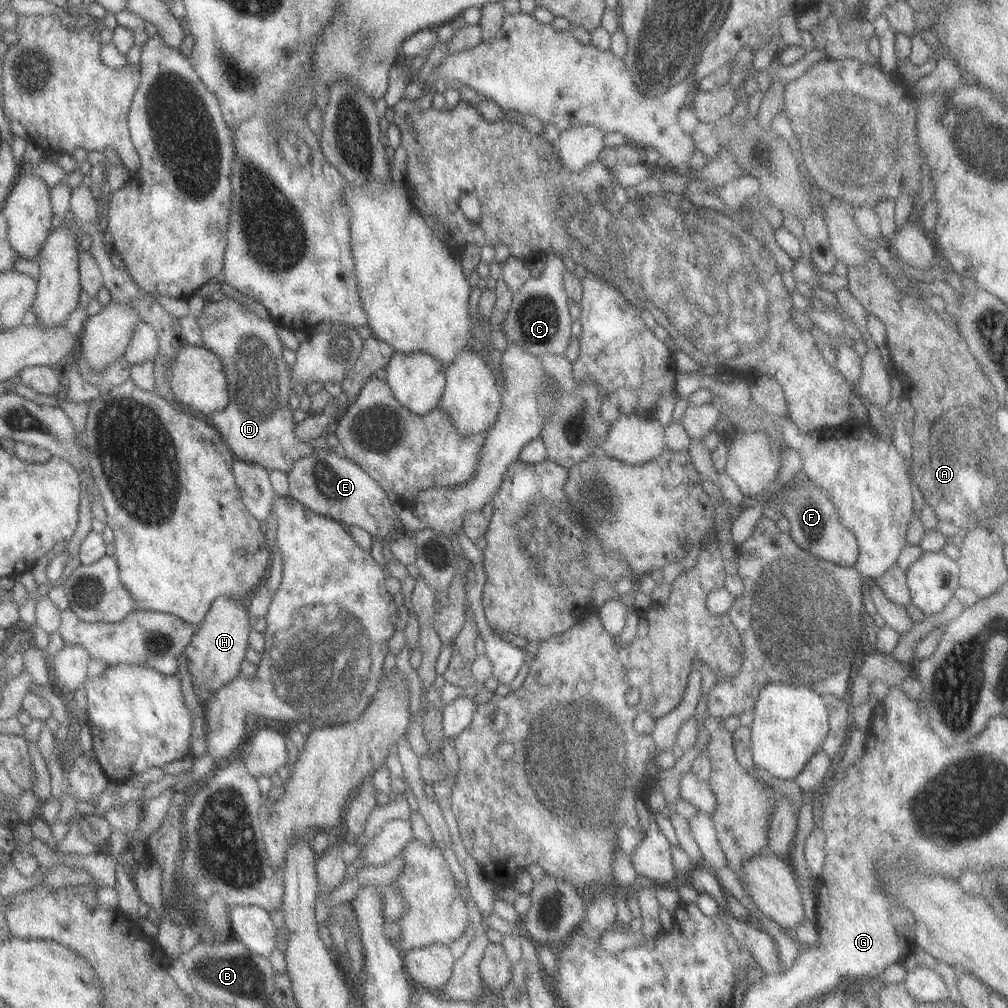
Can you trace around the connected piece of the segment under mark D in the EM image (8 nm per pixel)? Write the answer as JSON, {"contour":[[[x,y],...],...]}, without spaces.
{"contour":[[[228,297],[214,303],[206,301],[201,313],[194,319],[200,330],[202,347],[212,352],[223,365],[227,393],[229,393],[229,403],[226,408],[205,416],[206,422],[219,434],[219,438],[233,457],[261,466],[268,472],[280,471],[287,474],[295,460],[309,456],[314,448],[306,442],[297,440],[293,434],[297,420],[292,415],[293,410],[287,402],[293,385],[290,380],[290,368],[281,358],[284,346],[275,333],[275,323],[270,319],[257,317],[254,311],[247,310],[247,307]]]}

